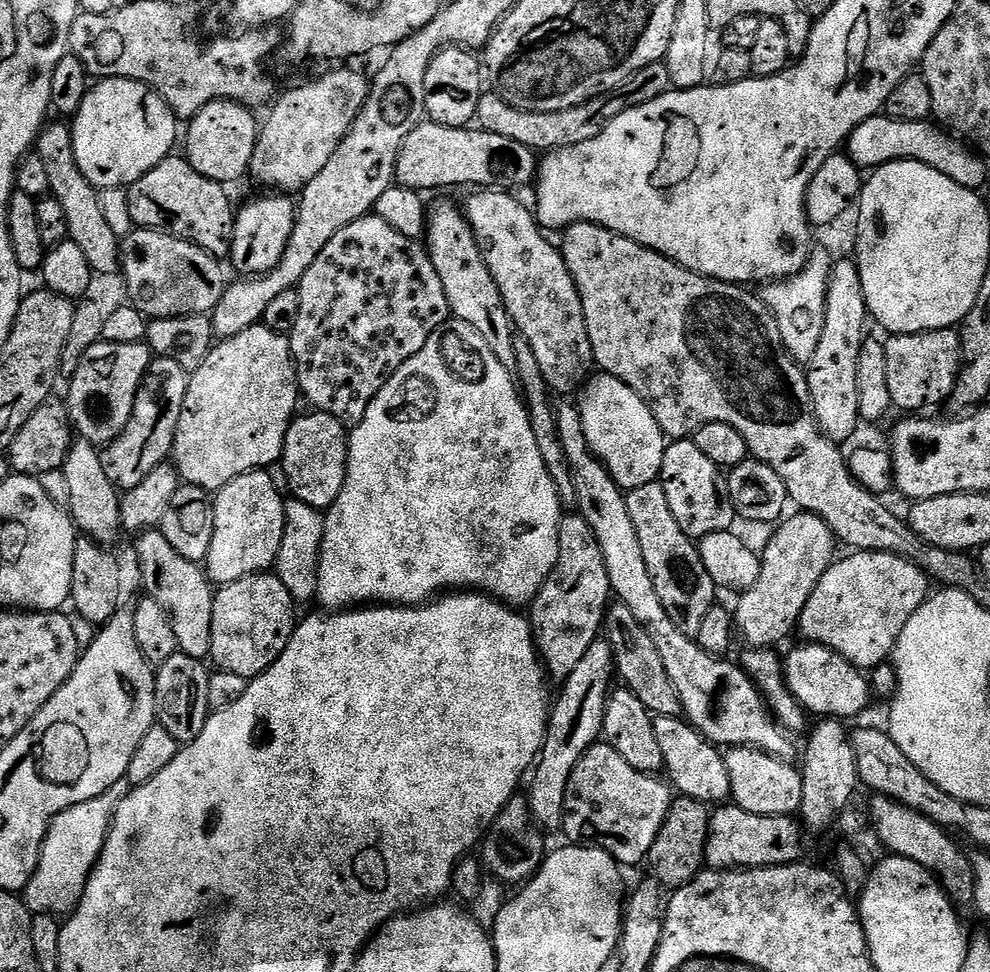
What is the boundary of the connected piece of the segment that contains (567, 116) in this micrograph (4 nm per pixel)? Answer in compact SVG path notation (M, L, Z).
M661 62L642 66L642 70L635 72L626 83L598 98L590 98L578 106L570 106L570 110L518 110L504 101L498 93L488 90L478 102L475 123L490 134L500 134L513 139L514 142L520 142L522 146L532 149L537 154L547 154L566 146L578 146L578 142L590 142L590 138L598 138L598 134L602 134L604 127L614 118L618 118L618 114L634 106L654 102L654 98L666 94L671 88L670 70L666 70L666 66Z

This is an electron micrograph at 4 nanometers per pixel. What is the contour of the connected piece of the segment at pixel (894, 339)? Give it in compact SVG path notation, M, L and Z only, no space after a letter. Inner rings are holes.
M943 328L918 334L889 335L884 340L886 350L886 382L890 386L893 409L901 408L904 414L920 414L923 408L936 408L952 395L960 373L960 333L956 328Z

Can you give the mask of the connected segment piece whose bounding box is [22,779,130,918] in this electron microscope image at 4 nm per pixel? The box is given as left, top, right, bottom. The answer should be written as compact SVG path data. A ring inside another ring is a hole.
M127 779L119 780L114 782L114 786L110 786L110 790L106 790L106 794L90 798L90 802L70 806L52 819L52 825L48 827L40 851L40 867L34 870L30 882L22 893L22 899L29 912L60 918L80 905L84 893L81 886L88 883L89 874L96 869L108 831L112 828L112 816L116 813L120 800L126 798L129 791ZM75 864L81 864L85 872L75 872L72 869Z

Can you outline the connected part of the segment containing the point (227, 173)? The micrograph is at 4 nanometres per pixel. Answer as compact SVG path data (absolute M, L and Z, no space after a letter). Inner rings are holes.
M215 100L198 114L191 117L188 128L188 152L186 158L206 178L225 186L231 186L235 180L249 175L252 167L252 155L256 139L260 133L257 113L247 104L239 104L233 100Z

